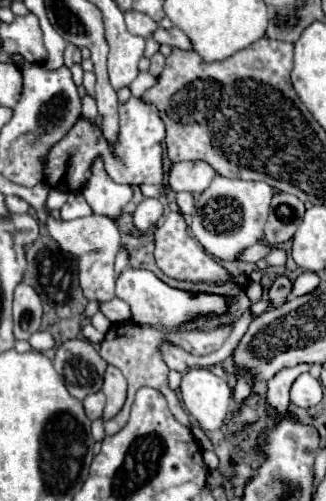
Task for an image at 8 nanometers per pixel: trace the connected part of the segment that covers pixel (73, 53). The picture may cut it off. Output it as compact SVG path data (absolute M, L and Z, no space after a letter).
M67 44L67 48L65 48L65 66L67 68L71 68L73 64L81 64L81 50L79 50L79 46L75 46L75 44Z

